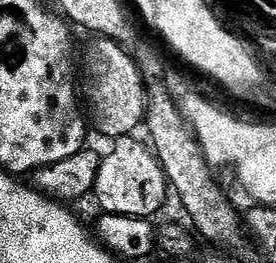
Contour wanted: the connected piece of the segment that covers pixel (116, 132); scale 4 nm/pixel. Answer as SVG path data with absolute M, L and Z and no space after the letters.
M95 38L92 39L95 40L92 42L91 45L88 46L87 49L83 52L83 84L81 80L81 88L83 91L83 88L85 91L87 91L87 104L89 107L91 107L91 120L93 123L95 123L95 128L97 131L100 132L103 136L111 136L110 138L127 138L132 135L131 132L134 130L135 127L142 125L144 123L146 114L147 114L147 102L149 99L149 88L146 88L145 85L143 85L143 78L145 78L145 72L139 68L138 63L132 55L132 53L126 52L125 49L123 49L120 44L116 40L109 40L106 38Z

